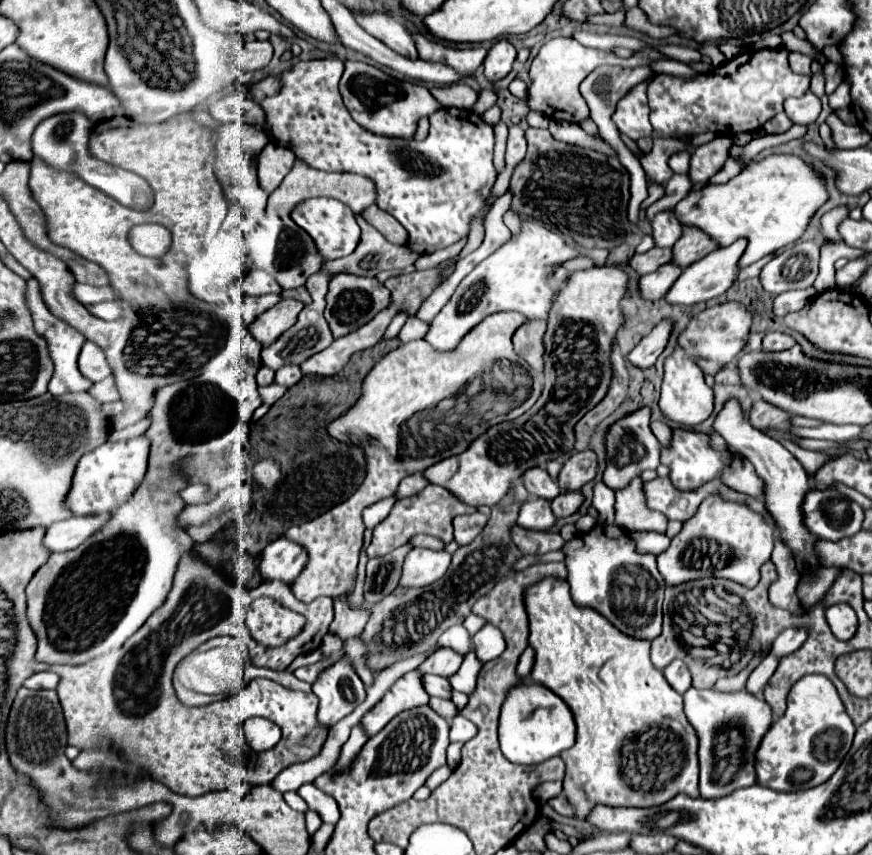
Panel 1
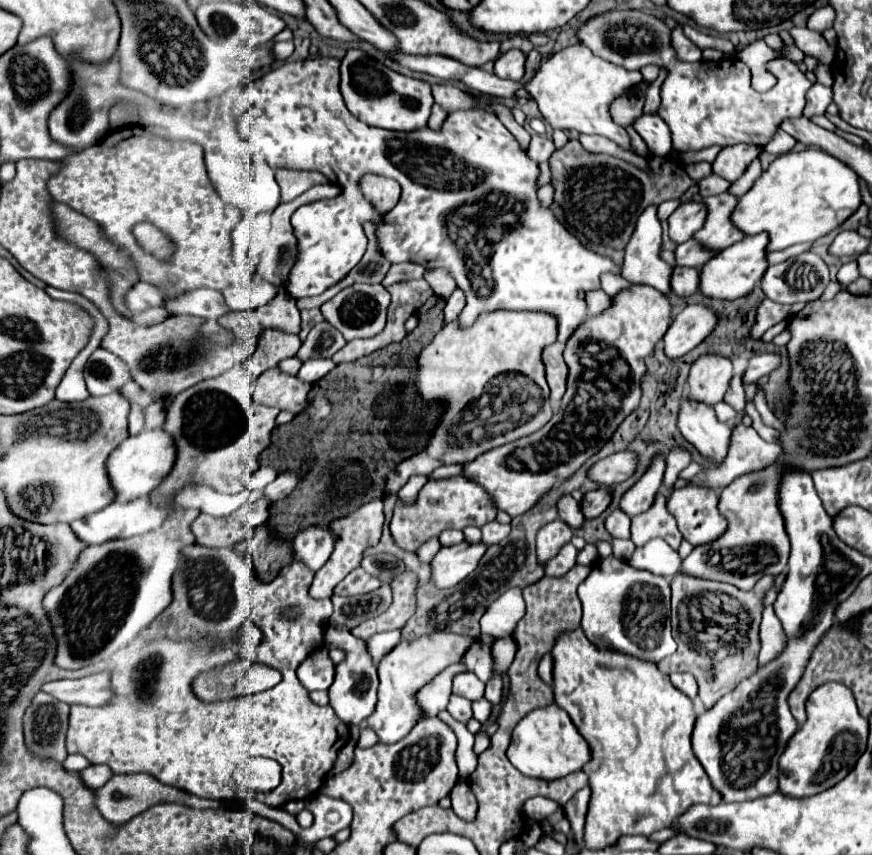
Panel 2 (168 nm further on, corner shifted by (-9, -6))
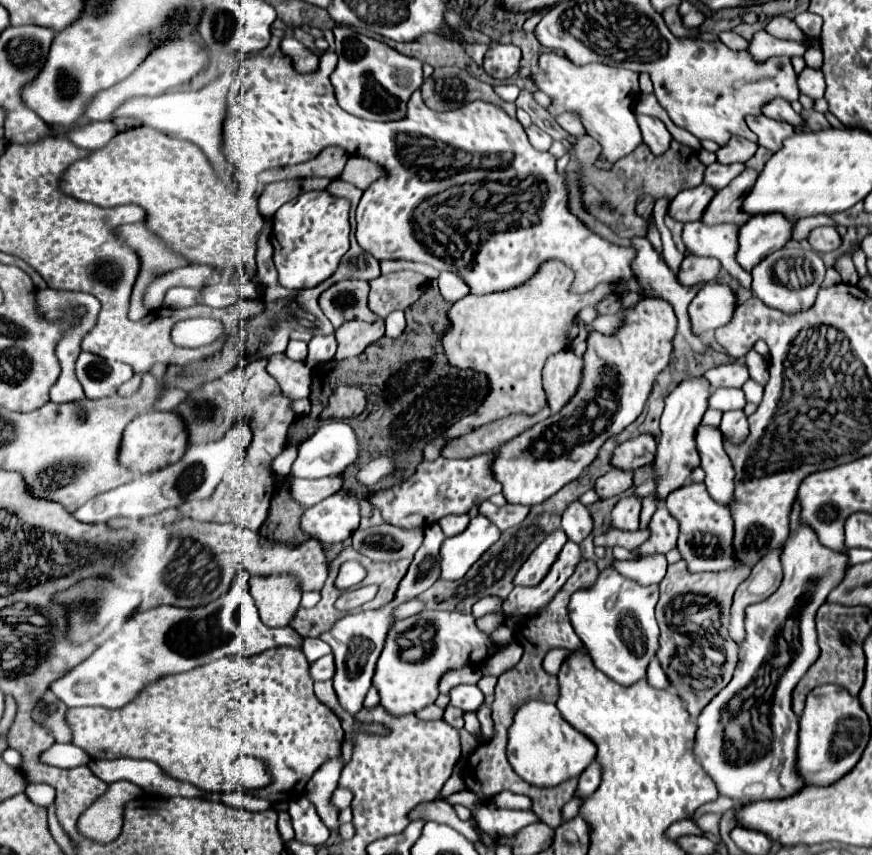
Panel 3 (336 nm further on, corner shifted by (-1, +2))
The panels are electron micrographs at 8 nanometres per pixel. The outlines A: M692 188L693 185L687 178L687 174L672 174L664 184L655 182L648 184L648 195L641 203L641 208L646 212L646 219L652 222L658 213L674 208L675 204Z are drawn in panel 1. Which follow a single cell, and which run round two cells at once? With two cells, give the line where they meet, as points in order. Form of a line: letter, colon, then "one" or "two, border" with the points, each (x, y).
A: two, border (663, 184), (663, 194), (645, 210)

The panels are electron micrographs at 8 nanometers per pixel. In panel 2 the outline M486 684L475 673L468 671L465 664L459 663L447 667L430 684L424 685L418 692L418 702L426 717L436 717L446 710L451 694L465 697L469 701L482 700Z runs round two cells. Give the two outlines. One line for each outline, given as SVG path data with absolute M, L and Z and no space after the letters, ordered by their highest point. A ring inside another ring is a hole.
M459 663L447 667L430 684L424 685L418 692L418 702L426 717L436 717L446 710L452 694L452 683L456 676L468 672L465 664Z
M471 671L459 674L452 683L452 694L465 697L472 702L482 700L485 689L486 684Z

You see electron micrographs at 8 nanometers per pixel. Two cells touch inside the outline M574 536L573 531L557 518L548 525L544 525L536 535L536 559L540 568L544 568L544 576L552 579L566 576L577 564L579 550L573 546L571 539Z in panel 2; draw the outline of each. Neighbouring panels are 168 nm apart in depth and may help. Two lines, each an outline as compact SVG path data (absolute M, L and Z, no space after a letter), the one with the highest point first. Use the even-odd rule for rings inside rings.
M557 518L548 525L544 525L536 535L536 559L540 568L544 568L547 561L556 557L564 545L571 542L573 531Z
M569 542L553 559L544 565L544 576L552 579L566 576L577 564L579 550Z

